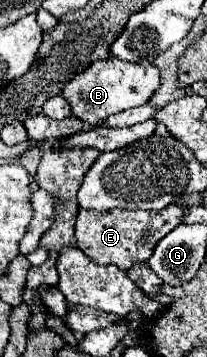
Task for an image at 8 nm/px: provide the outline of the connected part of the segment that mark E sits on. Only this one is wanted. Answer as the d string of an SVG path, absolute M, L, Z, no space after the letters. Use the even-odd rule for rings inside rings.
M169 203L169 207L163 207L161 211L89 211L89 209L79 209L77 223L75 223L75 239L77 247L85 251L93 261L99 265L117 265L123 271L129 271L135 263L143 263L151 257L153 247L181 223L181 215L185 215L185 207L179 203ZM149 229L151 237L147 243L141 241L141 233Z

